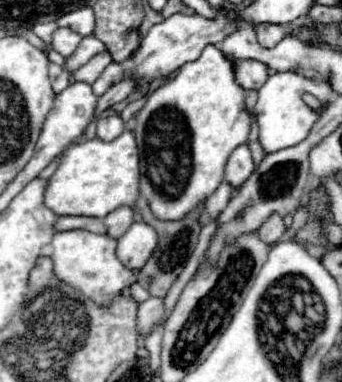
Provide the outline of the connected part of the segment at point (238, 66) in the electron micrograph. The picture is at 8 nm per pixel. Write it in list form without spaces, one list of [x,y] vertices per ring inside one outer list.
[[[229,57],[231,61],[233,61],[233,71],[235,71],[235,81],[243,87],[243,89],[259,89],[265,81],[267,81],[267,67],[263,65],[263,63],[257,63],[257,61],[253,61],[253,59],[233,59],[233,57]]]

